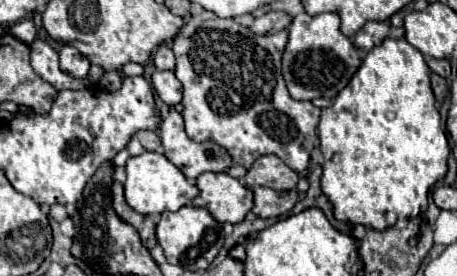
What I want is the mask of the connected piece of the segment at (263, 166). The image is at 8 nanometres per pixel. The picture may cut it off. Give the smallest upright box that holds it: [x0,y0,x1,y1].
[244,155,298,191]

